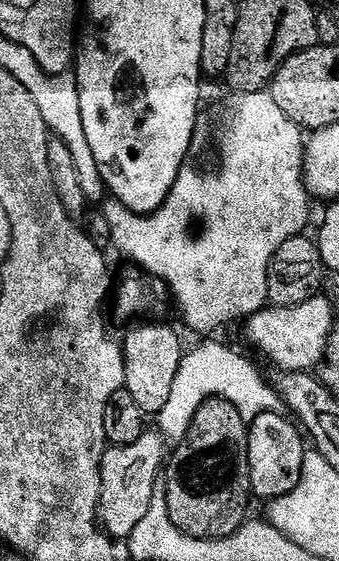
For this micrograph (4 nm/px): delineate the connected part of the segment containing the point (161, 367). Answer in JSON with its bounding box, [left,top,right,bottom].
[124,324,184,414]

